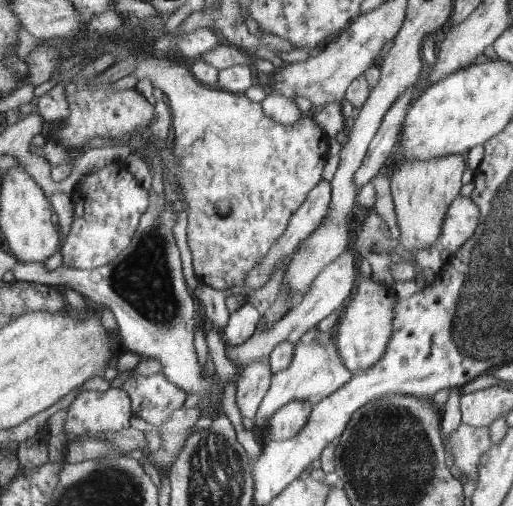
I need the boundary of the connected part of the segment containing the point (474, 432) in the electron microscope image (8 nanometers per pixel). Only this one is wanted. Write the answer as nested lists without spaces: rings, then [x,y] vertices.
[[[461,421],[450,433],[447,443],[444,443],[444,452],[451,455],[453,464],[462,474],[462,480],[471,481],[478,476],[477,464],[480,458],[492,445],[487,426],[468,426]]]

